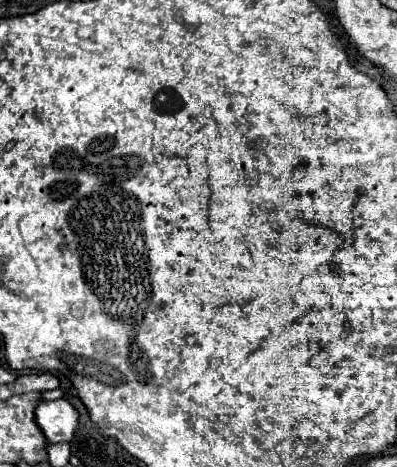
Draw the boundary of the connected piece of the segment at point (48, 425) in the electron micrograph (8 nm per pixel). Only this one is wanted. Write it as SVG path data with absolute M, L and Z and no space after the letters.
M67 400L41 402L35 408L35 422L49 444L69 442L77 430L77 410Z

